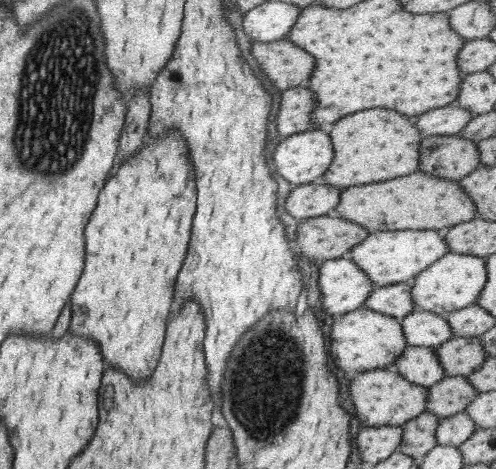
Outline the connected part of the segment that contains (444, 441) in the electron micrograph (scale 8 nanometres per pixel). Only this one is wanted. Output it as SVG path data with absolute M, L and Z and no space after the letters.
M464 411L440 419L439 423L436 430L436 443L439 446L458 447L478 429L476 422Z

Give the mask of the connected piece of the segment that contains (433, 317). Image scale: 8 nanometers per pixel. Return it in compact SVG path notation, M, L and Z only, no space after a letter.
M414 310L400 320L406 344L436 348L453 337L446 317L430 311Z

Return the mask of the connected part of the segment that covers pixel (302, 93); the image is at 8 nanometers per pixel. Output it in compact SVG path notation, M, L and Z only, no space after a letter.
M305 85L292 87L281 91L280 110L276 116L276 130L279 139L286 139L294 133L301 133L317 128L311 122L311 112L315 108L313 90Z

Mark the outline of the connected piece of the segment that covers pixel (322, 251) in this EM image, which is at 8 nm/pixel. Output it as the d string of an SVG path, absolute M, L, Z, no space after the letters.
M333 213L299 220L294 248L308 260L323 261L348 255L349 250L361 243L369 232L359 224Z

